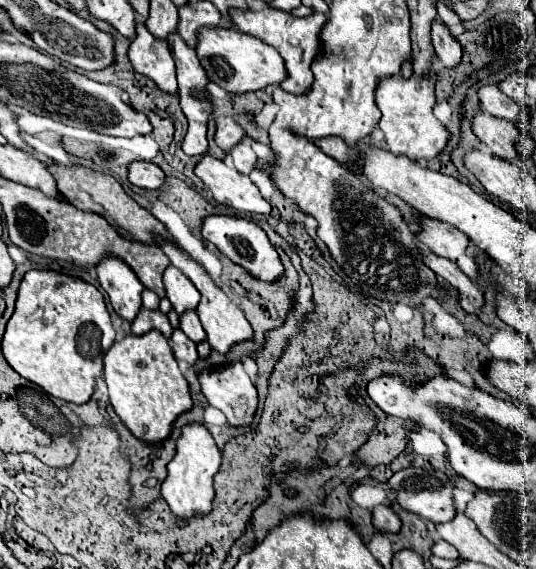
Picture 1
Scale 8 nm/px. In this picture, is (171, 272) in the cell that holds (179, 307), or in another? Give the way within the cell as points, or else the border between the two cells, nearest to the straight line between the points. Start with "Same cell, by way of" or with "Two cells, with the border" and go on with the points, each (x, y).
Same cell, by way of (178, 290)

